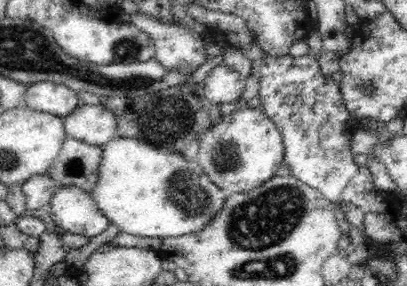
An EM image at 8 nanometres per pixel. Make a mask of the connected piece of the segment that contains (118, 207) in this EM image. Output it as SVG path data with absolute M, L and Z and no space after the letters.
M116 137L102 147L99 177L90 191L99 210L117 225L120 231L143 237L174 238L185 234L194 234L207 225L213 216L223 207L227 193L217 187L203 171L195 159L185 159L179 152L170 152L158 148L150 141Z

